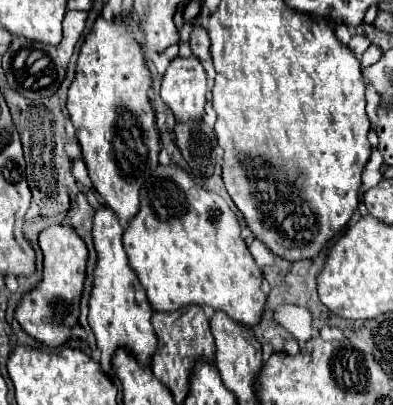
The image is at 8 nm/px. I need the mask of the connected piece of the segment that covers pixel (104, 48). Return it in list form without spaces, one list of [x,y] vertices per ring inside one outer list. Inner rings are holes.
[[[100,16],[94,24],[94,30],[86,36],[80,48],[76,76],[70,84],[66,102],[78,144],[82,148],[82,158],[88,166],[88,176],[104,204],[118,216],[124,226],[128,224],[122,242],[130,266],[134,266],[134,272],[138,274],[138,280],[144,286],[154,312],[176,312],[190,304],[210,306],[212,310],[228,314],[234,322],[246,328],[254,328],[262,320],[266,294],[260,290],[262,272],[248,252],[246,242],[242,240],[240,222],[218,194],[194,184],[186,170],[174,164],[158,166],[160,140],[154,128],[154,110],[148,100],[148,90],[150,72],[144,64],[142,34],[138,30],[136,18],[108,22]]]

